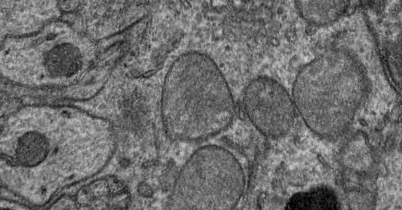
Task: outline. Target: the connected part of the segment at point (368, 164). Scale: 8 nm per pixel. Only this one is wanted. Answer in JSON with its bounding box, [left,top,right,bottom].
[341,133,375,174]

